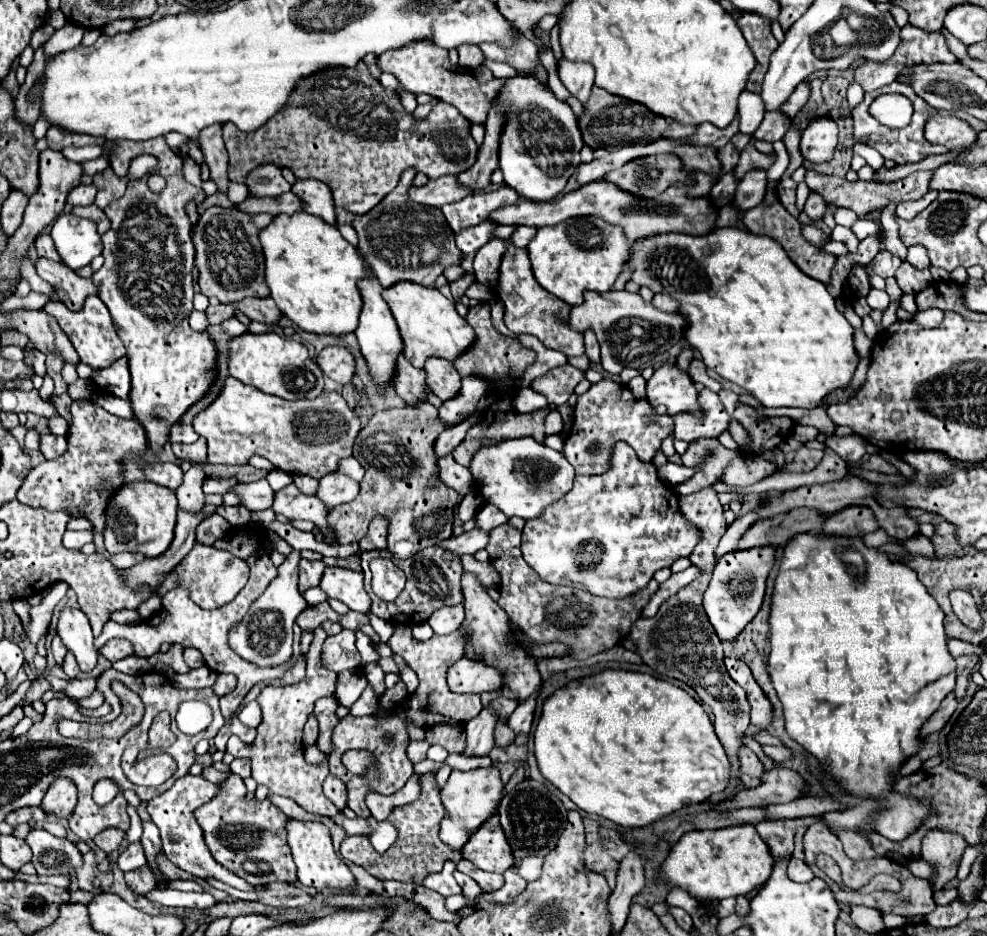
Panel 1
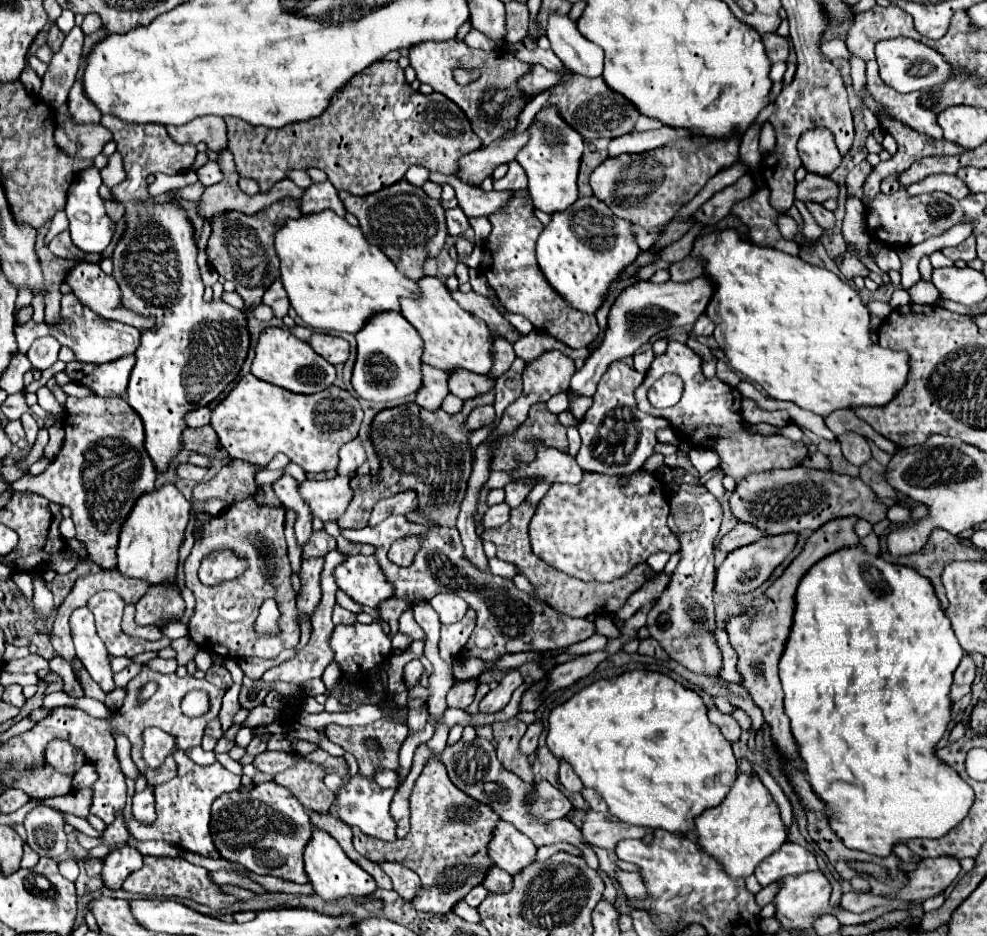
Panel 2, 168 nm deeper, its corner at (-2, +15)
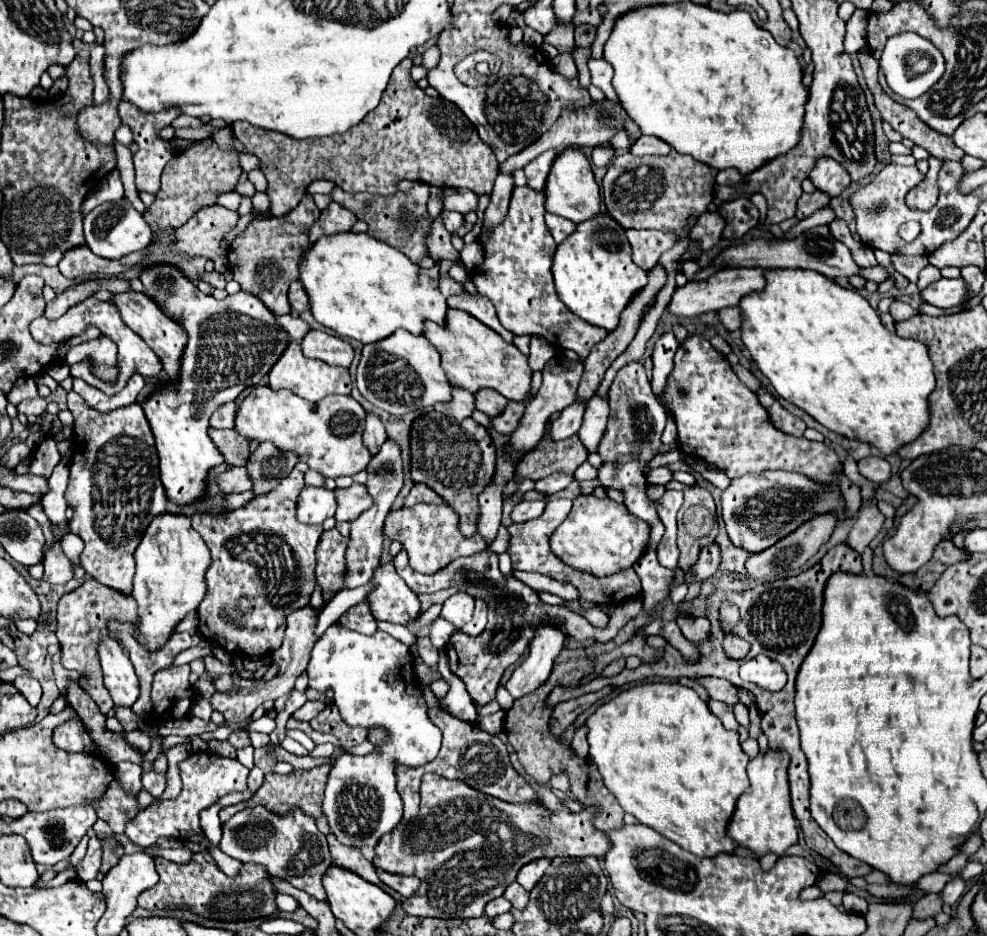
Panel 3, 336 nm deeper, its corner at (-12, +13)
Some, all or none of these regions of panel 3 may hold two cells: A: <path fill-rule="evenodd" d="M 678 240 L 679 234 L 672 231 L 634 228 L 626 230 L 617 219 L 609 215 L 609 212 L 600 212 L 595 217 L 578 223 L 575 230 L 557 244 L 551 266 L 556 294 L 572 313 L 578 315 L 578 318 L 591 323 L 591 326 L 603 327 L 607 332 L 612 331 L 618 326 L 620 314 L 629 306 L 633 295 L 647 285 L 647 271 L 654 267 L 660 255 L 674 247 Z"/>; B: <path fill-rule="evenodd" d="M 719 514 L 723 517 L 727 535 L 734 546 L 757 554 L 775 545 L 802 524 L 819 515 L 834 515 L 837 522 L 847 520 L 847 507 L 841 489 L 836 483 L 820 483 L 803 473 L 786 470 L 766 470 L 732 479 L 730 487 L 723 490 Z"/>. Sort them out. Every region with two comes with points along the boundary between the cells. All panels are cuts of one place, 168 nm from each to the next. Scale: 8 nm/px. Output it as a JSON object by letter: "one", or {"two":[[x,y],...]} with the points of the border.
{"A":{"two":[[627,230],[625,235],[631,247],[632,258],[646,272]]},"B":"one"}

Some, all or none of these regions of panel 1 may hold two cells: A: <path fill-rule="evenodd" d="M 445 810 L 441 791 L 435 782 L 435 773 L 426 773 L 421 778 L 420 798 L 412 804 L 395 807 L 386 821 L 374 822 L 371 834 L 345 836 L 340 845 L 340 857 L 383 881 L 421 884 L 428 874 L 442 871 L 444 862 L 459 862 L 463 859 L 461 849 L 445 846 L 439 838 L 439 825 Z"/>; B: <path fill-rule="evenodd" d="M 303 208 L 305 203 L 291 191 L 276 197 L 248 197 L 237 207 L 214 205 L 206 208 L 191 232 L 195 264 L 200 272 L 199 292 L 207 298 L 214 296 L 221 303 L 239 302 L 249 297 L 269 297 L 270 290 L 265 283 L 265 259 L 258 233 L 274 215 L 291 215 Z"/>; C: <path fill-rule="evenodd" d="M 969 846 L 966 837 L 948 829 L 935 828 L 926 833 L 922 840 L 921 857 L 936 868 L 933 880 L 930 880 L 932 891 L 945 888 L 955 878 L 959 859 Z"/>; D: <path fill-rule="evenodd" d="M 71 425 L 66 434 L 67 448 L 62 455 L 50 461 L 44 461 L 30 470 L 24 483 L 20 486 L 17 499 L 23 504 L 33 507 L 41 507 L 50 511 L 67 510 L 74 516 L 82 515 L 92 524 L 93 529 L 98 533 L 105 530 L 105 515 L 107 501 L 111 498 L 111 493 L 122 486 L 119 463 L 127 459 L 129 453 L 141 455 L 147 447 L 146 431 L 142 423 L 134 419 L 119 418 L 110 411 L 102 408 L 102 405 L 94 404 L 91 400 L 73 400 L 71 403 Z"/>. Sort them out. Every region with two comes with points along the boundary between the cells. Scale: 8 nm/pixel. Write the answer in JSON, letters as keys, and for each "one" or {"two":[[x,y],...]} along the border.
{"A":{"two":[[386,821],[396,831],[390,847],[382,852],[378,851],[369,842],[369,835]]},"B":{"two":[[236,207],[249,213],[266,212],[272,216]]},"C":"one","D":"one"}

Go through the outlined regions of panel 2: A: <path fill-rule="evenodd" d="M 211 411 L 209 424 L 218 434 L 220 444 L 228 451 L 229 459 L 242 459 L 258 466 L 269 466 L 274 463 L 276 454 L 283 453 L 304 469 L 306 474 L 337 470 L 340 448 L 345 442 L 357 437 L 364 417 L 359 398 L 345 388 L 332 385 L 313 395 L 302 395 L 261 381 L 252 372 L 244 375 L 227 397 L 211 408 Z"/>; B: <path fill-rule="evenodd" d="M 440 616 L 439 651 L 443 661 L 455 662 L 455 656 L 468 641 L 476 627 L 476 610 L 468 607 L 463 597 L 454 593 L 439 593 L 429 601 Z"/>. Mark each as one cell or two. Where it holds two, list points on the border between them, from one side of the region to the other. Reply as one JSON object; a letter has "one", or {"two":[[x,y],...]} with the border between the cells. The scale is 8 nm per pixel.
{"A":"one","B":{"two":[[468,607],[459,620],[453,623],[442,624]]}}

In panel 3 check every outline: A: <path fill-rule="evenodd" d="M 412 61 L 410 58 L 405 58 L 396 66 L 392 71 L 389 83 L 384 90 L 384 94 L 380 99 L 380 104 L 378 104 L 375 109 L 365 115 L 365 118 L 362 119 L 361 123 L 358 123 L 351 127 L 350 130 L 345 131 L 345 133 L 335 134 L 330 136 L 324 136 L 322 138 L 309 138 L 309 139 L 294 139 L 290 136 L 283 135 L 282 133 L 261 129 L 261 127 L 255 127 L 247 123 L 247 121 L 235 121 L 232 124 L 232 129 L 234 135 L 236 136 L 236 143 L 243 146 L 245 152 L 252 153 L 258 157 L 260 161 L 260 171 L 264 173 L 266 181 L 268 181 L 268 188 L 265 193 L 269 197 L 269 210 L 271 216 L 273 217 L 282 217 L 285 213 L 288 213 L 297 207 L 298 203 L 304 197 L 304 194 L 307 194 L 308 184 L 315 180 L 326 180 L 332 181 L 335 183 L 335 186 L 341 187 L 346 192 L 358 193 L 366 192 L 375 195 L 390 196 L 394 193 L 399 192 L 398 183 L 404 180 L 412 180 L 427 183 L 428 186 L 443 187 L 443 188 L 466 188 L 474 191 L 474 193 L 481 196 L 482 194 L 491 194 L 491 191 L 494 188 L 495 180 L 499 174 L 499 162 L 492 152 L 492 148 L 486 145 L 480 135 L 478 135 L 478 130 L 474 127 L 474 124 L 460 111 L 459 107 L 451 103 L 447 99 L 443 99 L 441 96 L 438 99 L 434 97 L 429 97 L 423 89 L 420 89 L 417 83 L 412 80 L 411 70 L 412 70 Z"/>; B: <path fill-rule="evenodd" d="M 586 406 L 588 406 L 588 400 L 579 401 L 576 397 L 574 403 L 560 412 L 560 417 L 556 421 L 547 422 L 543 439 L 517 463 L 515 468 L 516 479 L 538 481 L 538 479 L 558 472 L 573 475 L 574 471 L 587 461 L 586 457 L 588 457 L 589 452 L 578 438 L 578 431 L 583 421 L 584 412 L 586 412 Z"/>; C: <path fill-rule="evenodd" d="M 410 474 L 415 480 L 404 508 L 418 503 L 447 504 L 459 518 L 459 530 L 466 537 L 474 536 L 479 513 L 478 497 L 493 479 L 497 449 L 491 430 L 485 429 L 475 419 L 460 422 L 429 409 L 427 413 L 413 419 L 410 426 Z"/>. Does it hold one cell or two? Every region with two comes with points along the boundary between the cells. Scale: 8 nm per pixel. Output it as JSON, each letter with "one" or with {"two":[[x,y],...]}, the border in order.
{"A":"one","B":{"two":[[552,422],[548,435],[555,441],[568,437],[571,434],[577,434]]},"C":{"two":[[416,483],[425,483],[445,503]]}}

